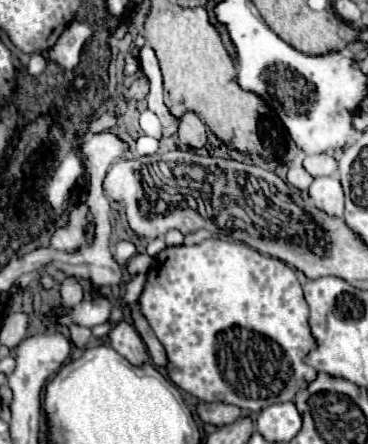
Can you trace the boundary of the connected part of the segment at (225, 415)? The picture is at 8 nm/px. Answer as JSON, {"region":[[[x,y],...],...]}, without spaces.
{"region":[[[200,402],[196,406],[196,412],[202,418],[202,422],[214,424],[214,426],[232,424],[234,420],[238,420],[242,416],[242,410],[238,406],[222,404],[222,402]]]}

